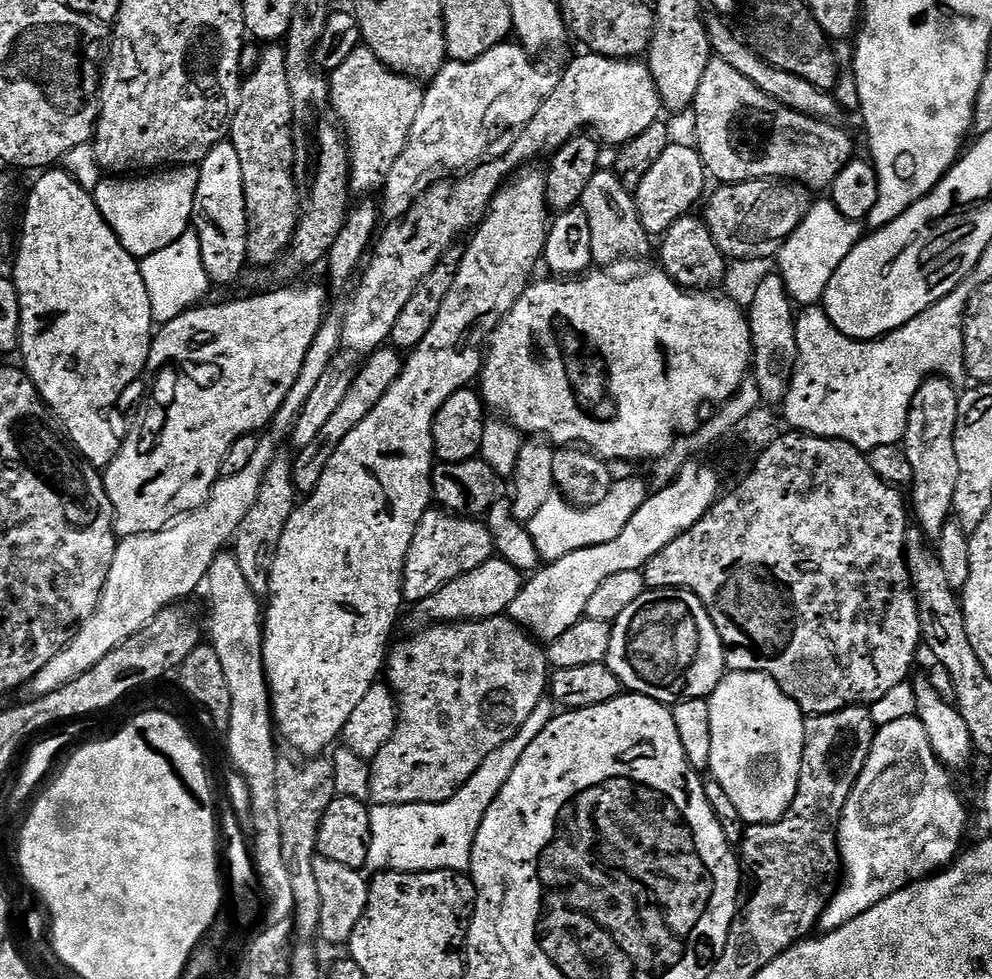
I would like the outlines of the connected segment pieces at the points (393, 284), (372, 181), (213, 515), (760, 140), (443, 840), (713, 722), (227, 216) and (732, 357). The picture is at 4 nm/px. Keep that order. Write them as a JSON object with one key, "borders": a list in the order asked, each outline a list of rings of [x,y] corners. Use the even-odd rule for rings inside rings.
{"borders":[[[[595,54],[583,55],[574,57],[569,62],[568,69],[564,73],[562,71],[559,73],[555,90],[548,95],[546,102],[542,102],[542,106],[538,106],[538,114],[534,114],[534,118],[530,118],[527,126],[515,133],[516,141],[509,146],[505,156],[498,157],[499,155],[497,155],[485,163],[478,164],[451,182],[433,184],[423,196],[413,203],[402,218],[392,222],[385,232],[383,229],[375,237],[370,248],[370,255],[367,257],[366,263],[359,273],[358,283],[355,285],[355,288],[357,287],[356,297],[349,302],[348,308],[343,309],[344,325],[340,331],[340,343],[349,353],[371,354],[388,340],[390,330],[394,330],[394,322],[398,319],[398,314],[402,314],[402,306],[406,306],[406,302],[410,302],[410,294],[414,294],[414,290],[418,290],[422,278],[426,278],[426,274],[430,274],[430,270],[434,270],[434,266],[438,266],[438,262],[443,258],[445,252],[457,243],[456,239],[464,231],[467,233],[473,226],[479,225],[488,212],[488,207],[492,205],[492,199],[500,193],[505,184],[509,183],[510,177],[528,166],[523,166],[523,164],[528,164],[531,160],[538,159],[539,156],[551,157],[558,149],[571,142],[574,137],[581,135],[585,130],[592,130],[588,128],[596,127],[595,135],[605,145],[608,143],[619,146],[630,142],[630,138],[638,138],[638,134],[642,134],[642,130],[654,126],[654,122],[661,119],[660,95],[647,63],[636,58],[611,60]]],[[[363,46],[355,48],[342,66],[331,69],[328,98],[335,119],[342,125],[346,137],[353,193],[379,193],[383,189],[394,162],[398,162],[410,138],[424,94],[425,89],[417,81],[392,72],[370,49]]],[[[262,441],[253,450],[252,457],[249,458],[245,468],[240,468],[237,472],[230,473],[229,476],[228,473],[221,475],[201,508],[187,512],[185,516],[173,520],[167,528],[157,532],[123,537],[116,545],[114,562],[110,566],[110,574],[106,574],[106,582],[100,591],[100,601],[94,614],[90,614],[90,618],[86,618],[86,622],[76,629],[76,633],[72,635],[72,641],[58,654],[54,654],[54,658],[50,658],[50,662],[46,662],[42,670],[38,670],[38,674],[30,682],[31,695],[33,697],[45,696],[66,686],[66,682],[86,674],[86,670],[92,668],[93,661],[87,660],[84,656],[96,658],[110,654],[110,650],[114,650],[119,644],[142,631],[163,608],[171,608],[177,602],[183,601],[180,600],[183,596],[190,595],[192,591],[195,593],[199,589],[206,570],[209,569],[210,562],[235,537],[242,518],[246,518],[250,506],[254,506],[258,498],[258,490],[264,484],[266,470],[277,452],[278,448],[274,441]]],[[[712,59],[706,66],[706,74],[702,74],[702,86],[698,86],[698,94],[694,105],[696,112],[696,140],[694,147],[699,152],[707,175],[713,176],[720,184],[741,184],[743,180],[771,180],[768,172],[756,172],[752,164],[768,164],[768,152],[772,152],[772,140],[776,140],[776,112],[768,108],[774,98],[762,94],[734,66],[726,66],[726,62]]],[[[548,698],[540,700],[538,706],[534,706],[534,710],[530,710],[530,718],[526,718],[526,722],[522,722],[518,732],[508,742],[502,742],[502,746],[493,750],[486,758],[486,762],[482,762],[482,766],[478,766],[478,770],[474,770],[472,777],[450,799],[444,800],[440,804],[375,805],[370,811],[370,850],[366,854],[363,871],[368,874],[387,872],[467,873],[472,866],[474,838],[478,834],[478,826],[482,824],[486,810],[490,810],[494,798],[498,798],[502,786],[506,786],[510,774],[514,774],[514,766],[518,766],[518,758],[522,758],[522,754],[526,754],[526,746],[530,746],[530,742],[534,742],[534,738],[538,738],[538,734],[542,734],[542,730],[552,721],[553,715],[553,701]]],[[[729,671],[720,685],[707,697],[710,706],[711,779],[726,790],[730,802],[742,814],[745,825],[777,824],[788,812],[798,790],[804,753],[805,712],[797,706],[765,672]]],[[[221,142],[209,150],[198,167],[200,170],[198,190],[194,194],[194,210],[190,224],[198,234],[202,250],[202,266],[206,266],[206,274],[213,285],[232,284],[248,264],[248,215],[242,186],[242,162],[238,158],[238,150],[234,150],[230,142]]],[[[592,270],[587,274],[581,275],[579,278],[548,278],[552,280],[540,280],[528,285],[528,289],[522,294],[522,298],[518,298],[518,302],[510,310],[510,314],[504,316],[496,331],[490,337],[490,343],[486,348],[486,359],[484,361],[483,369],[478,377],[478,391],[487,407],[492,408],[493,413],[499,414],[503,419],[507,420],[509,424],[514,425],[521,434],[528,434],[533,432],[533,437],[543,438],[545,441],[551,442],[556,446],[583,446],[589,452],[595,452],[601,460],[615,462],[615,460],[645,460],[651,462],[664,457],[670,449],[674,446],[674,442],[686,436],[691,436],[702,423],[702,415],[700,416],[700,407],[704,403],[712,404],[711,406],[719,406],[724,401],[731,398],[736,391],[739,390],[740,385],[745,383],[746,377],[749,375],[752,367],[752,339],[750,338],[750,326],[748,325],[748,317],[745,309],[731,302],[724,294],[713,294],[708,290],[692,290],[688,291],[677,286],[672,279],[667,276],[662,270],[655,270],[656,272],[644,272],[641,276],[636,276],[633,280],[615,280],[612,276],[607,276],[607,271]]]]}

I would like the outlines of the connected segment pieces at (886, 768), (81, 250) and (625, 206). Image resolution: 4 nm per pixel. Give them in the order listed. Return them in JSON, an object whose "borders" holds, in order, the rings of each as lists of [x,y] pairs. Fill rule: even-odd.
{"borders":[[[[908,714],[908,716],[900,716],[897,720],[890,721],[889,724],[881,723],[879,727],[877,727],[876,737],[870,746],[870,754],[866,758],[866,766],[862,770],[860,777],[856,779],[856,784],[852,788],[850,798],[846,802],[846,806],[840,815],[840,823],[836,826],[836,848],[840,851],[842,872],[844,868],[844,885],[839,885],[839,887],[835,889],[836,893],[838,893],[838,898],[830,898],[834,902],[834,906],[830,906],[832,910],[823,910],[820,913],[818,928],[821,933],[833,932],[834,929],[840,928],[846,922],[856,918],[858,914],[862,914],[866,910],[878,906],[878,902],[890,898],[890,894],[900,892],[906,886],[916,884],[920,880],[927,880],[929,876],[947,868],[948,865],[956,859],[962,848],[960,843],[964,840],[964,831],[968,828],[968,812],[964,809],[964,804],[960,801],[960,796],[956,793],[956,788],[952,785],[952,780],[948,776],[951,776],[949,769],[945,768],[944,765],[941,764],[940,759],[934,754],[934,750],[930,746],[930,740],[926,738],[926,730],[922,726],[922,722],[916,719],[915,715]],[[878,802],[880,802],[880,806],[876,806],[878,830],[868,830],[868,828],[864,828],[864,826],[868,826],[866,822],[870,820],[870,812],[874,812],[874,810],[870,810],[870,804],[878,804]],[[850,814],[868,814],[868,818],[862,820],[862,822],[864,822],[864,826],[862,826],[862,822],[860,822],[856,816],[850,816]]],[[[48,170],[37,176],[40,177],[37,178],[36,185],[33,186],[32,193],[28,196],[28,205],[24,208],[24,229],[21,232],[19,229],[18,247],[14,252],[14,260],[16,256],[14,283],[20,299],[20,346],[18,352],[19,355],[24,355],[22,367],[34,382],[34,386],[40,392],[40,397],[55,413],[58,420],[58,415],[60,415],[61,421],[59,420],[59,423],[73,449],[93,468],[104,470],[118,455],[122,443],[121,433],[116,433],[116,428],[112,425],[112,407],[119,402],[120,395],[139,378],[140,371],[143,373],[148,366],[148,355],[154,339],[150,294],[146,294],[146,282],[142,282],[140,260],[131,256],[122,246],[122,242],[118,242],[114,230],[106,222],[106,218],[102,218],[102,214],[98,210],[95,195],[86,191],[82,186],[78,186],[78,182],[74,182],[74,178],[70,178],[70,174],[63,170]]],[[[598,170],[594,178],[590,178],[584,191],[585,196],[580,200],[579,207],[583,208],[586,218],[590,218],[590,250],[592,263],[596,266],[608,266],[623,256],[644,256],[648,252],[650,237],[642,226],[636,209],[636,197],[617,178],[615,171]]]]}

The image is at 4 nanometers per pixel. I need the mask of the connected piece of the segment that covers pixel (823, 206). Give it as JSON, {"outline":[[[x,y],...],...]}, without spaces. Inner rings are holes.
{"outline":[[[830,198],[813,201],[806,218],[799,223],[776,257],[777,271],[784,279],[786,293],[792,302],[804,308],[817,305],[823,299],[834,271],[863,236],[863,225],[857,220],[845,218]]]}

